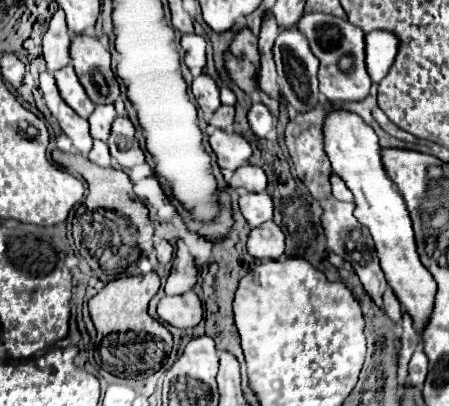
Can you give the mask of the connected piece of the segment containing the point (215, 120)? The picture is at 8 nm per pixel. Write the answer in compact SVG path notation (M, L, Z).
M220 106L210 118L210 124L220 130L230 130L234 124L234 106Z

